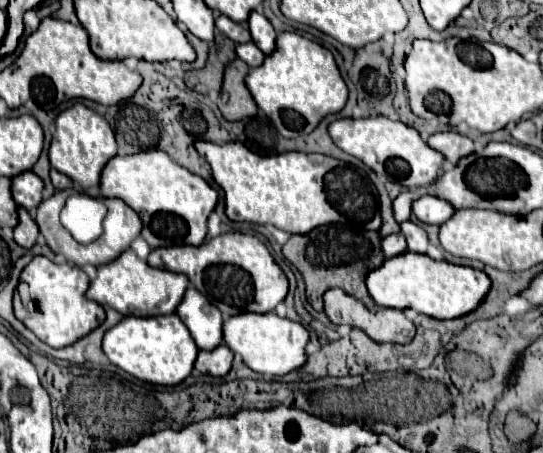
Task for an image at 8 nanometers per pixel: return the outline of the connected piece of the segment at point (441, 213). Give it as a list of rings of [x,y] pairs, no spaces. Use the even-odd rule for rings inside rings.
[[[421,196],[411,204],[411,212],[417,216],[419,222],[425,224],[441,224],[443,220],[451,218],[455,212],[453,206],[447,206],[441,198],[431,198],[431,196]]]

